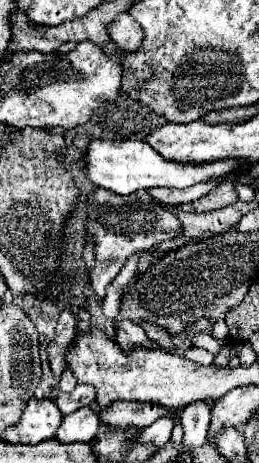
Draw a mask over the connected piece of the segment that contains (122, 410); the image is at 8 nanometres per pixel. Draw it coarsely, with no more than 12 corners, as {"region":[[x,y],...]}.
{"region":[[117,400],[99,418],[111,426],[145,428],[173,410]]}

